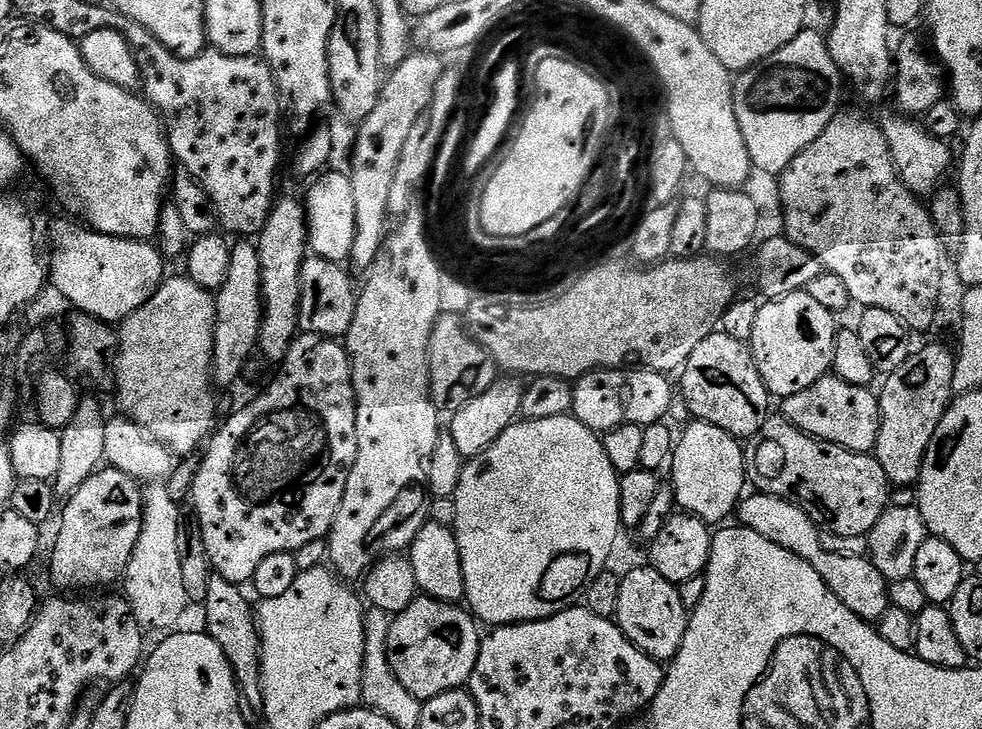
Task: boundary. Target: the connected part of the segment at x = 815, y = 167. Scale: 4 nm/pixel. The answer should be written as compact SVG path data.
M841 110L830 122L830 126L826 126L826 130L822 130L822 134L818 138L814 138L814 142L810 142L810 146L806 146L806 150L802 150L802 154L798 154L798 158L794 158L794 162L790 162L790 166L786 166L786 170L781 172L778 177L778 183L780 202L784 212L784 231L788 239L793 240L798 246L802 246L810 254L817 256L823 271L833 272L838 274L838 278L842 278L846 290L850 290L853 305L859 306L861 309L886 310L886 314L894 314L894 318L898 318L913 333L927 333L927 328L936 320L936 307L940 304L940 279L944 276L944 252L940 249L942 237L936 230L936 224L932 221L932 213L926 207L925 201L914 195L904 185L898 171L897 161L894 159L893 145L886 132L884 136L883 130L874 121L867 120L866 117L859 116L856 112Z

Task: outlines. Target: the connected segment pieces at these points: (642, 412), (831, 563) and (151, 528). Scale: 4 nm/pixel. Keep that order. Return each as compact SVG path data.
M625 366L623 368L606 368L603 370L597 370L595 372L588 372L584 376L580 377L579 380L575 381L573 390L572 390L572 411L571 415L575 416L576 419L581 420L584 425L586 425L589 430L595 432L597 434L603 434L605 432L609 432L610 430L614 430L618 426L642 426L643 428L647 428L649 424L659 424L661 421L665 419L664 415L667 414L668 411L672 408L672 388L674 392L674 384L672 384L667 375L663 372L654 372L646 368L642 368L639 366Z
M759 490L753 491L745 495L742 500L743 507L748 507L748 520L746 527L754 530L754 534L762 534L762 538L770 538L770 542L774 542L774 546L782 546L786 550L790 550L798 558L802 558L806 562L810 562L814 566L814 570L818 570L818 574L822 574L822 582L826 582L826 586L845 604L850 611L858 614L860 620L869 622L879 622L884 612L890 607L888 600L889 581L884 579L883 574L872 565L871 559L867 555L864 556L847 556L844 552L831 552L828 548L820 545L820 536L818 525L810 514L806 514L806 510L802 510L800 506L793 500L784 500L781 496L774 494L766 494Z
M152 486L143 493L143 519L140 522L141 533L138 534L137 546L132 554L131 564L127 567L126 575L123 577L122 589L123 595L126 597L128 604L132 607L132 613L136 615L136 621L145 629L151 630L151 628L168 628L164 630L172 630L177 627L176 624L184 616L184 611L190 608L190 601L186 594L186 586L182 586L182 562L180 561L180 551L178 550L178 538L180 537L180 526L182 523L182 515L180 516L181 505L174 498L170 498L167 487L164 486Z

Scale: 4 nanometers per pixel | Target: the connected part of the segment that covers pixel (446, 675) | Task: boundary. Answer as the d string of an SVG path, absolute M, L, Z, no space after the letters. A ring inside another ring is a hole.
M417 595L416 600L406 606L406 610L395 613L390 626L388 657L398 682L402 682L402 686L406 686L406 690L410 690L410 694L414 694L414 698L421 702L432 702L437 698L447 697L444 695L455 688L463 689L474 674L474 666L478 662L482 639L482 632L479 630L481 631L471 611L465 610L460 604L447 604L435 600L433 596Z

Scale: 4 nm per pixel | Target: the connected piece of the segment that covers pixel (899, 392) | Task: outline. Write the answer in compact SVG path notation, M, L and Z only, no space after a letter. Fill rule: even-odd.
M928 342L920 353L914 353L908 357L902 366L898 366L893 372L887 373L884 389L879 389L880 398L880 433L876 439L874 455L876 461L886 470L886 478L889 485L912 484L915 485L920 478L920 467L924 461L926 450L934 438L934 430L938 430L938 422L942 422L942 414L954 399L952 383L954 382L954 370L957 357L953 349L948 349L944 344Z

